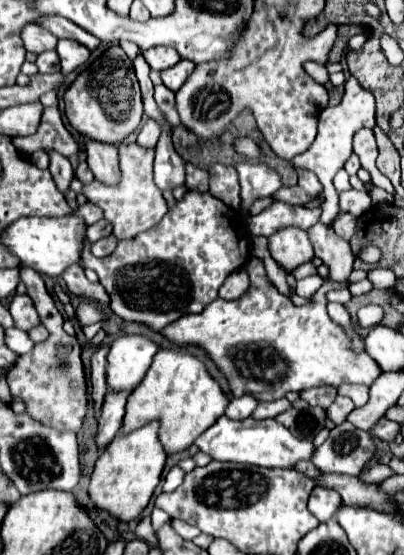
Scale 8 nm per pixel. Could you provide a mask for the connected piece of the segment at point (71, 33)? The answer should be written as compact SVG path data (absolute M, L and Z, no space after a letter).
M42 17L38 23L40 23L42 27L46 27L48 31L52 31L56 37L60 37L60 39L72 39L72 41L78 41L78 43L86 45L90 51L98 49L98 47L100 47L100 43L102 43L100 39L92 37L88 31L80 29L78 25L74 25L72 21L64 19L64 17Z

